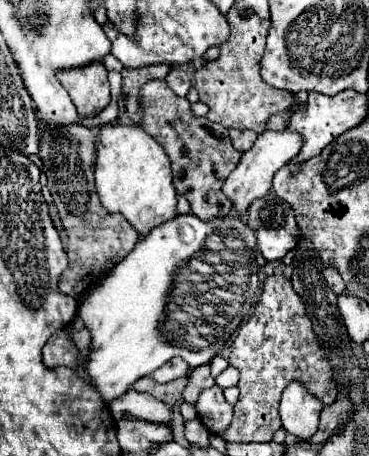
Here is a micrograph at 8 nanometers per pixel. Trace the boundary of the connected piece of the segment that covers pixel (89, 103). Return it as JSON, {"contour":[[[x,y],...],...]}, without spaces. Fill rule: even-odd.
{"contour":[[[90,62],[80,68],[58,70],[56,78],[68,90],[78,114],[82,116],[98,114],[110,102],[108,72],[102,62]]]}

